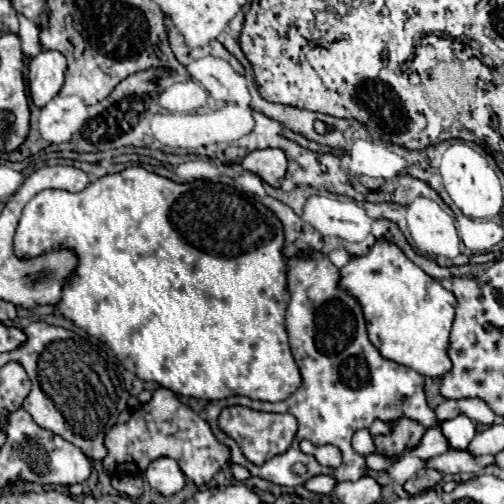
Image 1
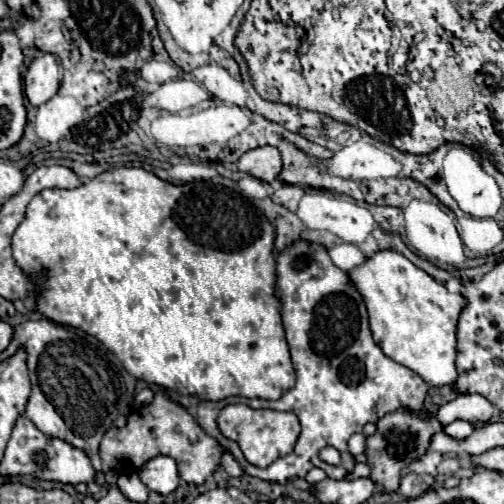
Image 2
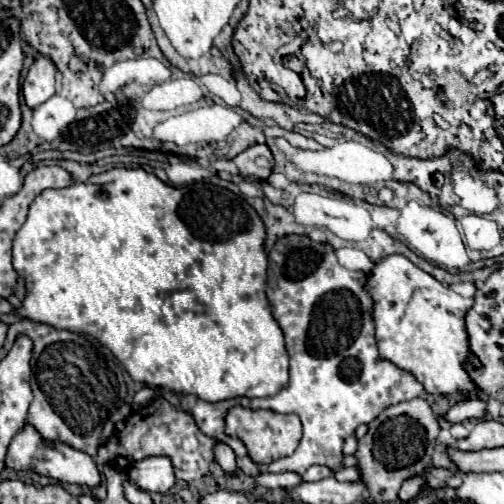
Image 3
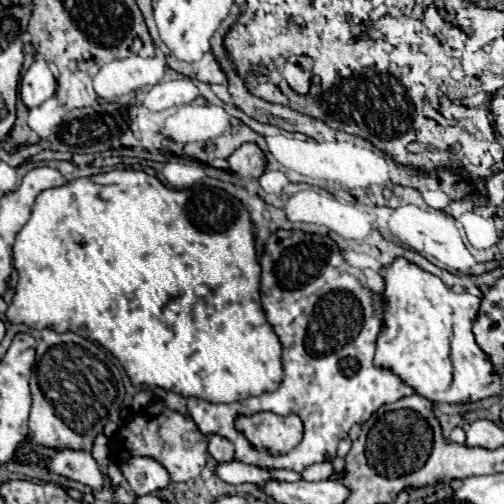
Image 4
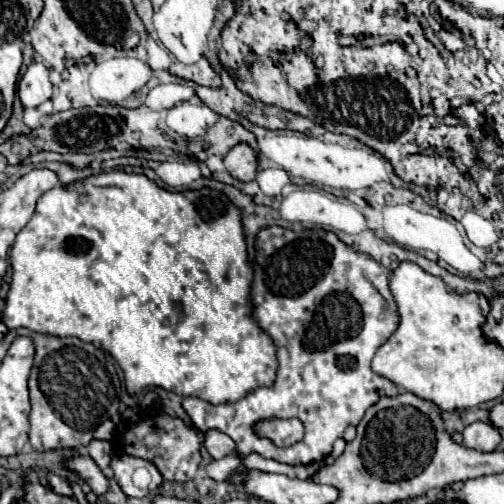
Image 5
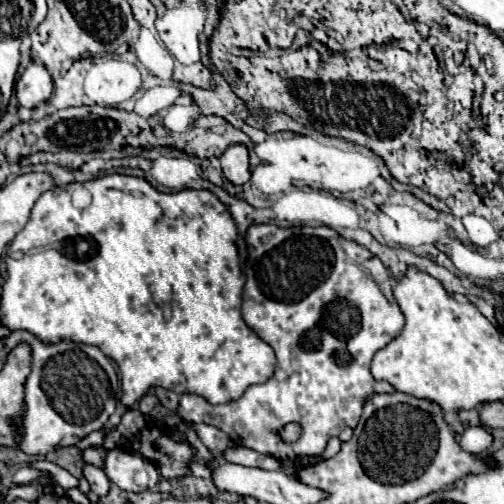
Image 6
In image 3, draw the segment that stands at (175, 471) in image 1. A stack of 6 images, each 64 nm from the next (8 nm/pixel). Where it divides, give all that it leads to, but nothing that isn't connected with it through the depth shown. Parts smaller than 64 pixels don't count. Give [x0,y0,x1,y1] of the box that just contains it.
[128,456,176,492]

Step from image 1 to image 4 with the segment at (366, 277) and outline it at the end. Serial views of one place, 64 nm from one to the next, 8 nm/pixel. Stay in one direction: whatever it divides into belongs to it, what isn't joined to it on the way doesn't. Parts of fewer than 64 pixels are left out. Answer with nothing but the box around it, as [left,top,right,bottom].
[374,258,502,404]

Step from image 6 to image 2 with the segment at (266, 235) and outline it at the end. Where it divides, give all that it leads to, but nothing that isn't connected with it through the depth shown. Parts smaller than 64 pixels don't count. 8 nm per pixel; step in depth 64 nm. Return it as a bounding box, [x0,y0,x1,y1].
[196,240,428,484]

